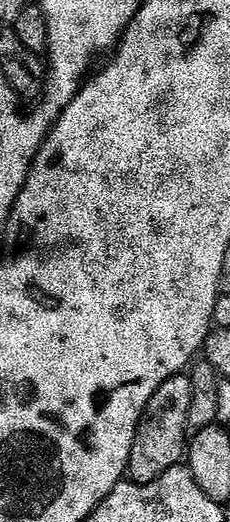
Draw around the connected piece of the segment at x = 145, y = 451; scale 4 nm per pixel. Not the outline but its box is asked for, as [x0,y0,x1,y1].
[126,373,193,486]

